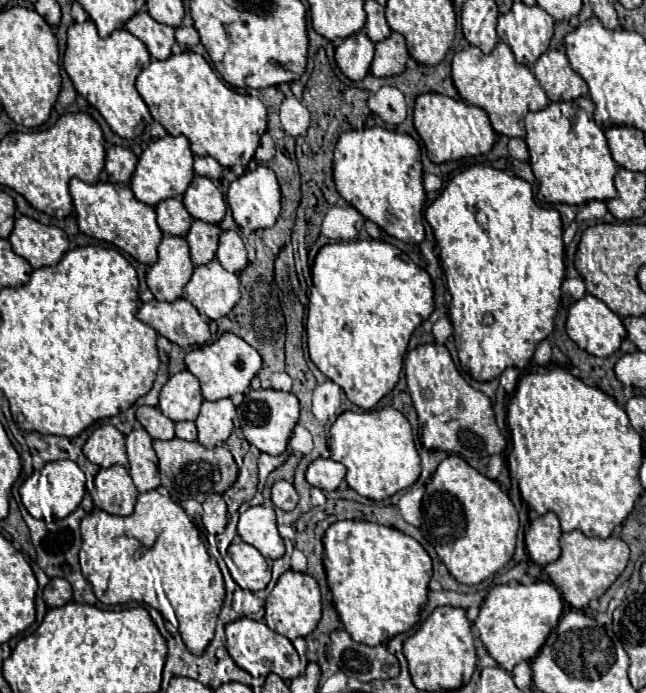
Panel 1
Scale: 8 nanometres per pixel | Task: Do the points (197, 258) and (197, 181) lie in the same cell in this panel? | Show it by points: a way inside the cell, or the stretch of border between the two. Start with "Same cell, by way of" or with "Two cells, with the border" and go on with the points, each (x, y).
Two cells, with the border (195, 219), (202, 220), (202, 222), (207, 222), (211, 225), (218, 226)

